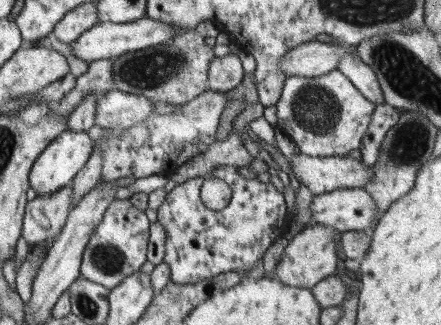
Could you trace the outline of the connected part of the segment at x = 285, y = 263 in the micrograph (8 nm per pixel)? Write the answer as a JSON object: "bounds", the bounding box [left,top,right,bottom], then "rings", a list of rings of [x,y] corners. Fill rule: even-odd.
{"bounds":[273,225,341,289],"rings":[[[311,225],[297,233],[289,245],[283,249],[283,255],[279,257],[277,267],[273,269],[273,279],[281,281],[287,287],[299,287],[299,289],[313,289],[319,285],[325,277],[333,277],[337,271],[339,255],[337,255],[337,243],[341,243],[341,233],[335,227],[329,225]]]}

